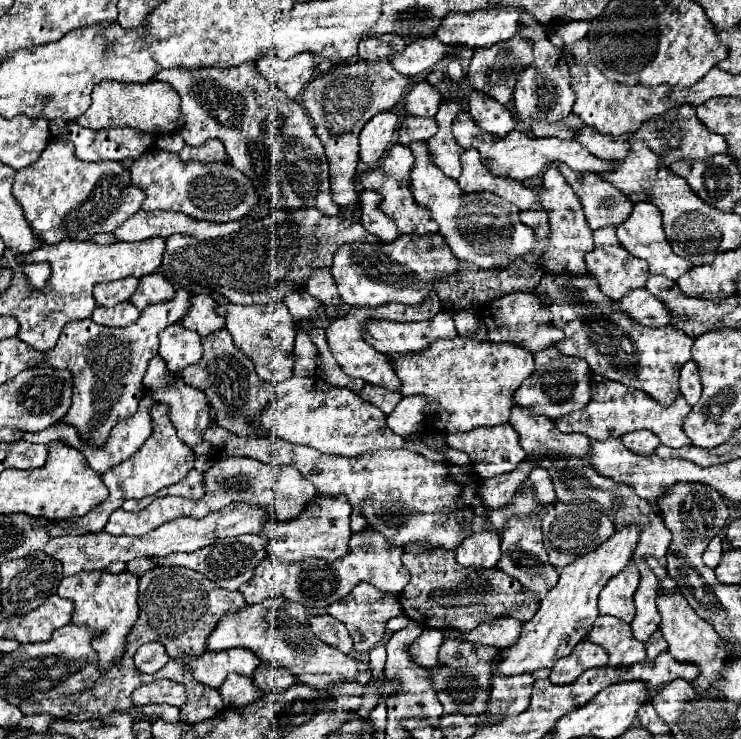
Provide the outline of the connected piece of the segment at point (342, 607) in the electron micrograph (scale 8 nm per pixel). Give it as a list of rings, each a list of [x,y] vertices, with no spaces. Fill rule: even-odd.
[[[362,582],[354,588],[354,592],[350,592],[350,596],[342,598],[340,602],[332,604],[328,608],[328,614],[334,616],[336,620],[340,620],[342,624],[346,624],[352,640],[354,640],[354,648],[360,650],[360,652],[368,652],[370,648],[374,648],[384,632],[386,632],[386,622],[394,616],[402,616],[402,606],[400,606],[400,598],[394,596],[394,594],[386,594],[386,592],[380,592],[378,588]]]

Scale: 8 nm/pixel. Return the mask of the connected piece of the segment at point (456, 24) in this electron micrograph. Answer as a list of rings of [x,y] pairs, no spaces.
[[[490,8],[486,12],[470,12],[470,14],[450,14],[442,20],[442,24],[436,28],[434,36],[442,44],[458,44],[468,48],[490,48],[498,42],[506,42],[512,36],[516,36],[518,18],[524,14],[522,8]]]

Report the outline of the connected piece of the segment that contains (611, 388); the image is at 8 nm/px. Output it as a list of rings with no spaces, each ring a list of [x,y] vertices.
[[[594,378],[592,400],[588,402],[588,406],[578,412],[560,416],[556,420],[556,428],[564,434],[580,432],[580,434],[594,438],[594,440],[606,440],[612,436],[618,438],[618,436],[624,436],[634,430],[650,430],[660,438],[660,444],[664,444],[668,448],[682,448],[682,446],[690,444],[688,436],[682,430],[682,420],[688,416],[690,410],[692,408],[686,404],[686,400],[682,396],[678,396],[674,406],[664,408],[660,404],[654,404],[654,400],[650,396],[646,396],[646,392],[634,390],[634,388],[624,386],[620,382],[614,382],[614,380]]]

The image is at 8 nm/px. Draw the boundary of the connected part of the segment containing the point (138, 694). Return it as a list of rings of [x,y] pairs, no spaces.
[[[158,680],[152,684],[144,684],[142,688],[134,690],[132,696],[134,706],[146,706],[146,704],[170,704],[180,708],[186,702],[184,686],[172,680]]]

